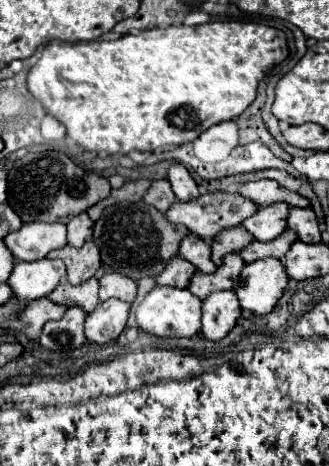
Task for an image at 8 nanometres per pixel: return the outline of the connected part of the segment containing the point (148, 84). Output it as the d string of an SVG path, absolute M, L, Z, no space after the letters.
M210 21L204 25L188 27L188 25L172 25L166 29L150 29L142 31L138 35L124 35L116 41L88 41L88 43L66 43L66 41L52 41L44 47L42 57L38 63L30 69L28 73L28 89L30 93L42 101L44 109L52 113L60 123L66 125L68 137L72 137L80 147L92 153L108 151L110 155L114 153L130 153L132 149L138 151L154 151L162 145L184 145L194 141L200 133L204 133L208 127L234 119L238 117L254 99L256 99L256 89L258 83L264 79L266 71L284 61L288 57L288 45L286 45L286 35L280 29L262 25L262 23L242 23L242 21Z

